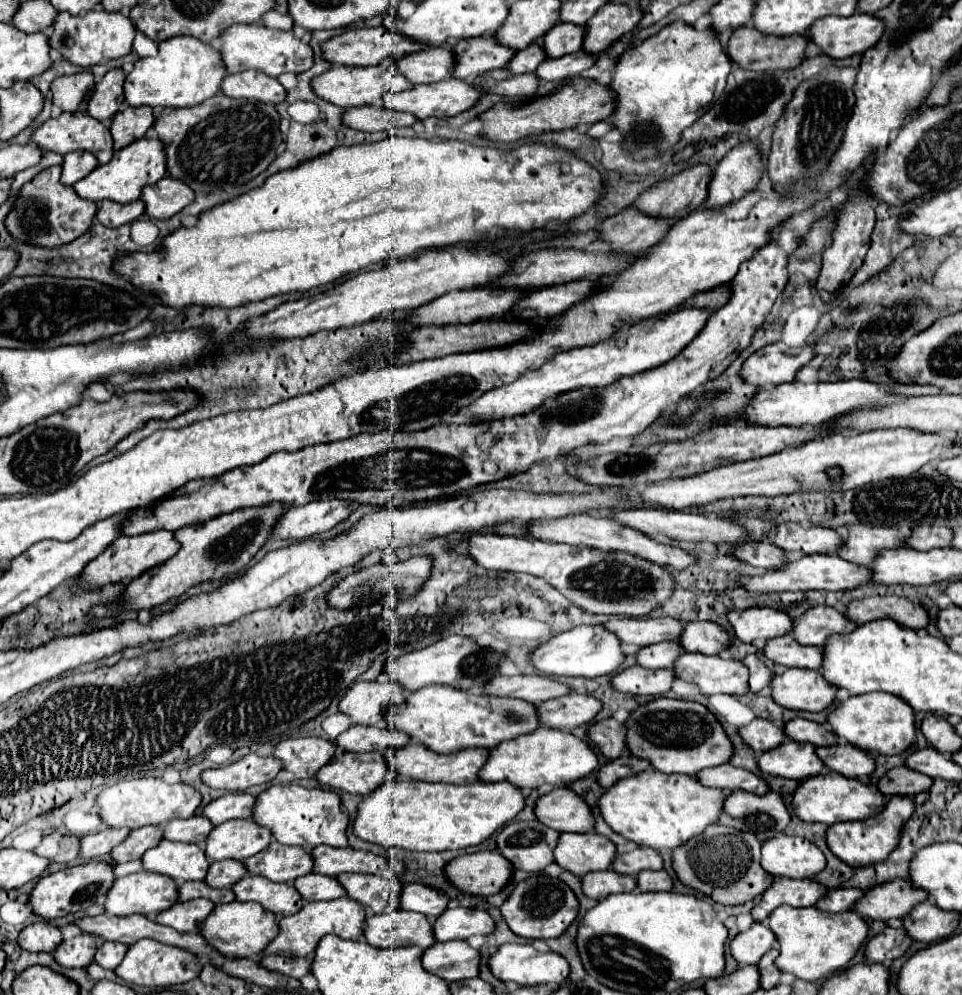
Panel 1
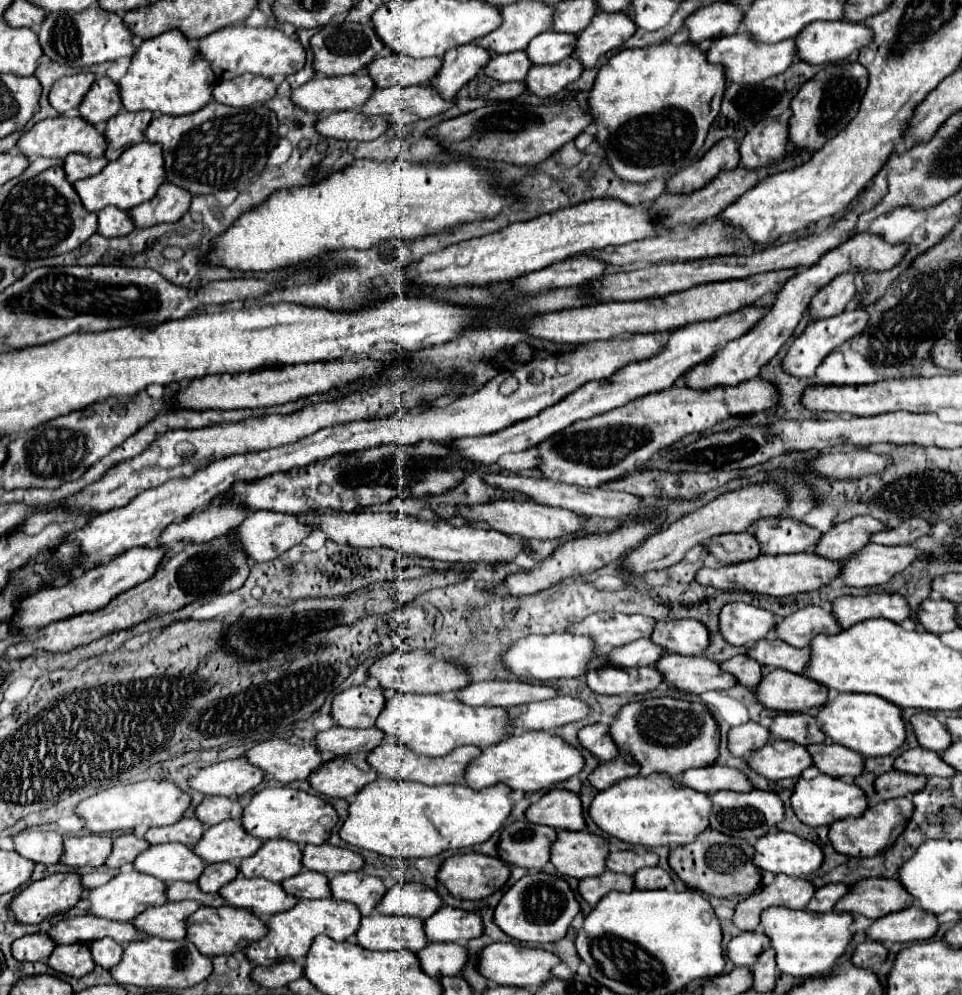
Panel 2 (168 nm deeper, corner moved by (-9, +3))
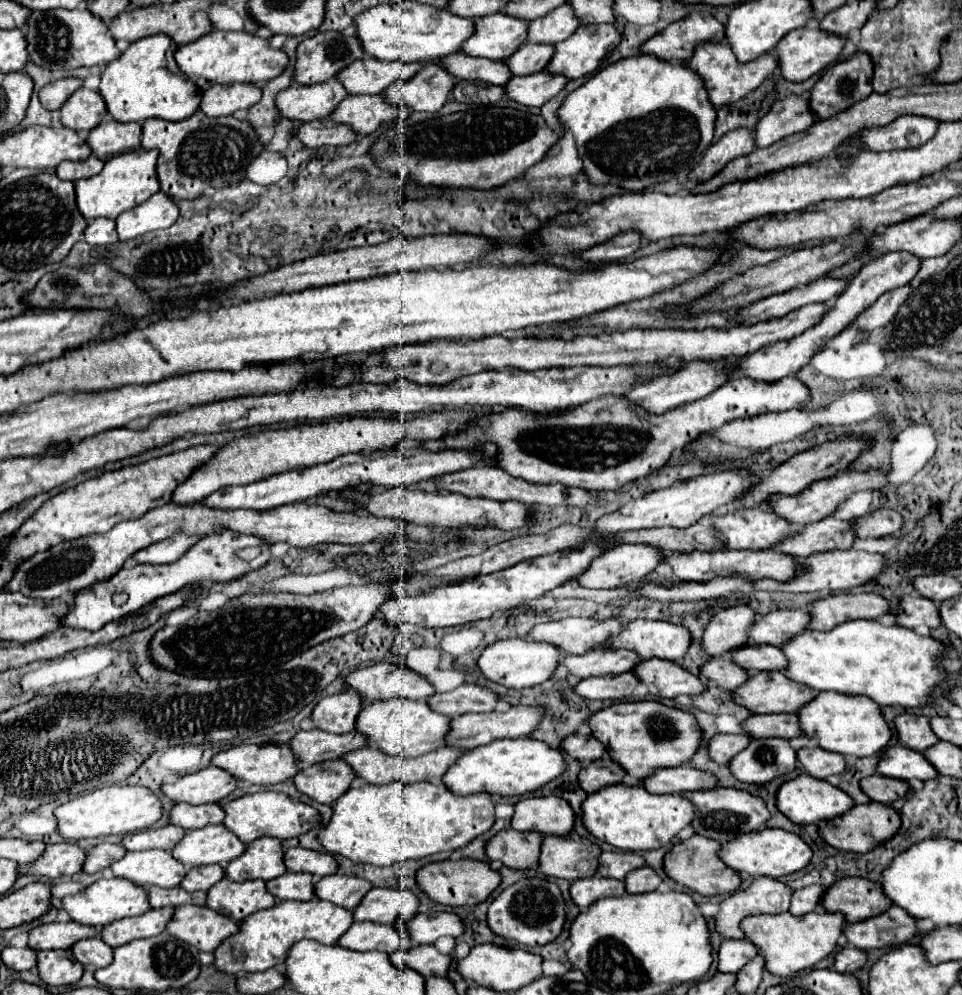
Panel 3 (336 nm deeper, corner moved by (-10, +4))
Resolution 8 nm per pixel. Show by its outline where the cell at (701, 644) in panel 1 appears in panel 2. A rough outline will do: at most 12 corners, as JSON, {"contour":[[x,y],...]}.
{"contour":[[697,619],[659,621],[651,641],[667,653],[703,655],[709,629]]}

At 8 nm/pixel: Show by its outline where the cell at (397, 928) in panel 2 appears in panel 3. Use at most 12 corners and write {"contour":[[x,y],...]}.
{"contour":[[354,922],[338,940],[348,950],[410,948],[396,926]]}

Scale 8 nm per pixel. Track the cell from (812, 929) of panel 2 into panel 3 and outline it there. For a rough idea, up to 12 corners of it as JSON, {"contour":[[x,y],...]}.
{"contour":[[840,912],[742,920],[766,970],[790,976],[826,958]]}

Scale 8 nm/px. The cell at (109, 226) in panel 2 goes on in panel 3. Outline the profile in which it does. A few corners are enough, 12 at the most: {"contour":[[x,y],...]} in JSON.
{"contour":[[94,220],[84,230],[92,246],[118,242],[114,220]]}

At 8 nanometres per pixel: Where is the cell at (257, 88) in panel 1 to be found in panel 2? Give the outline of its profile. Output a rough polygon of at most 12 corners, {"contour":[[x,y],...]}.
{"contour":[[243,73],[215,85],[215,101],[247,107],[269,101],[277,83]]}

